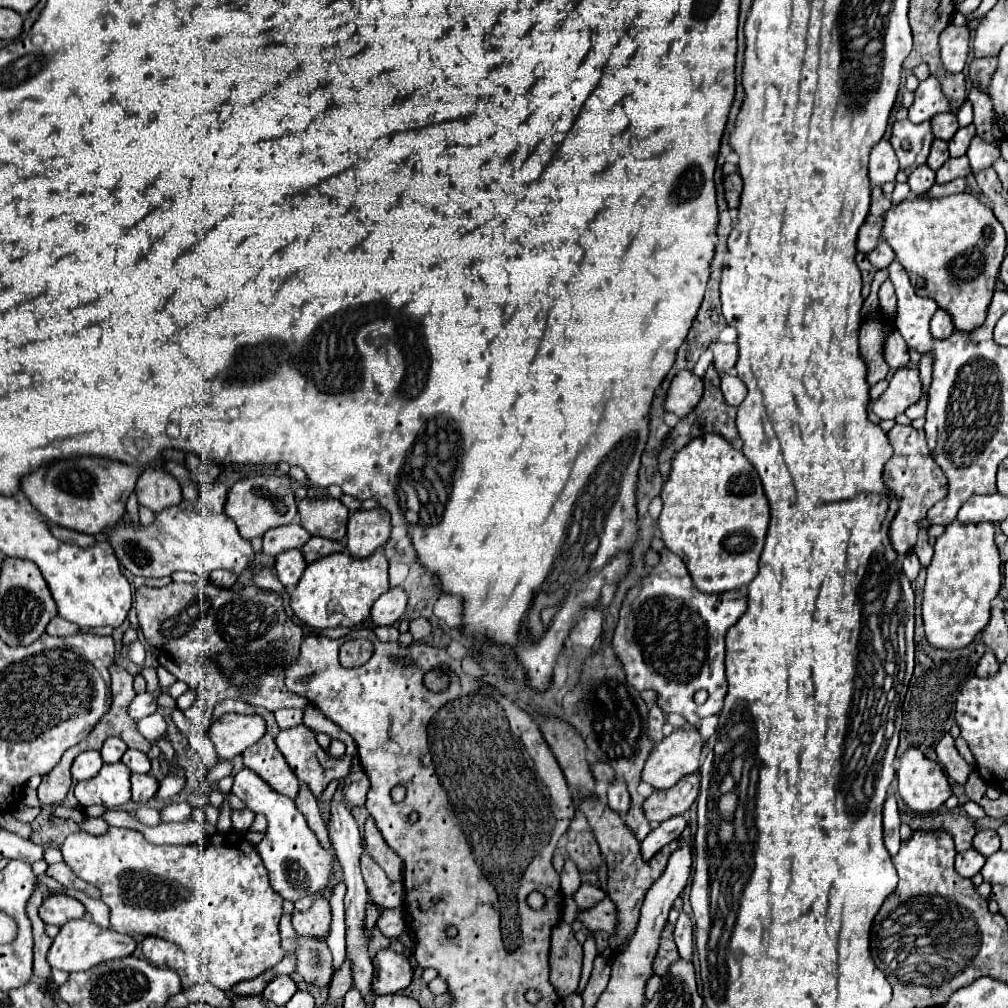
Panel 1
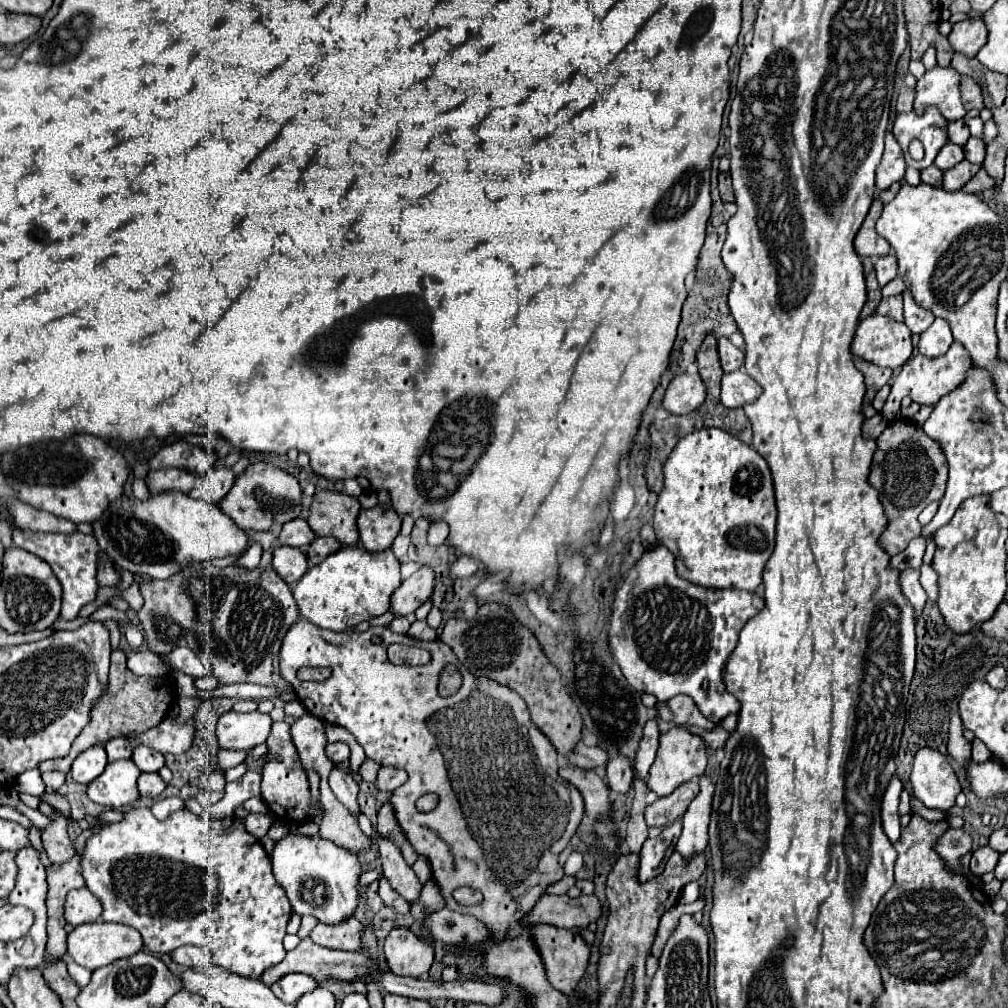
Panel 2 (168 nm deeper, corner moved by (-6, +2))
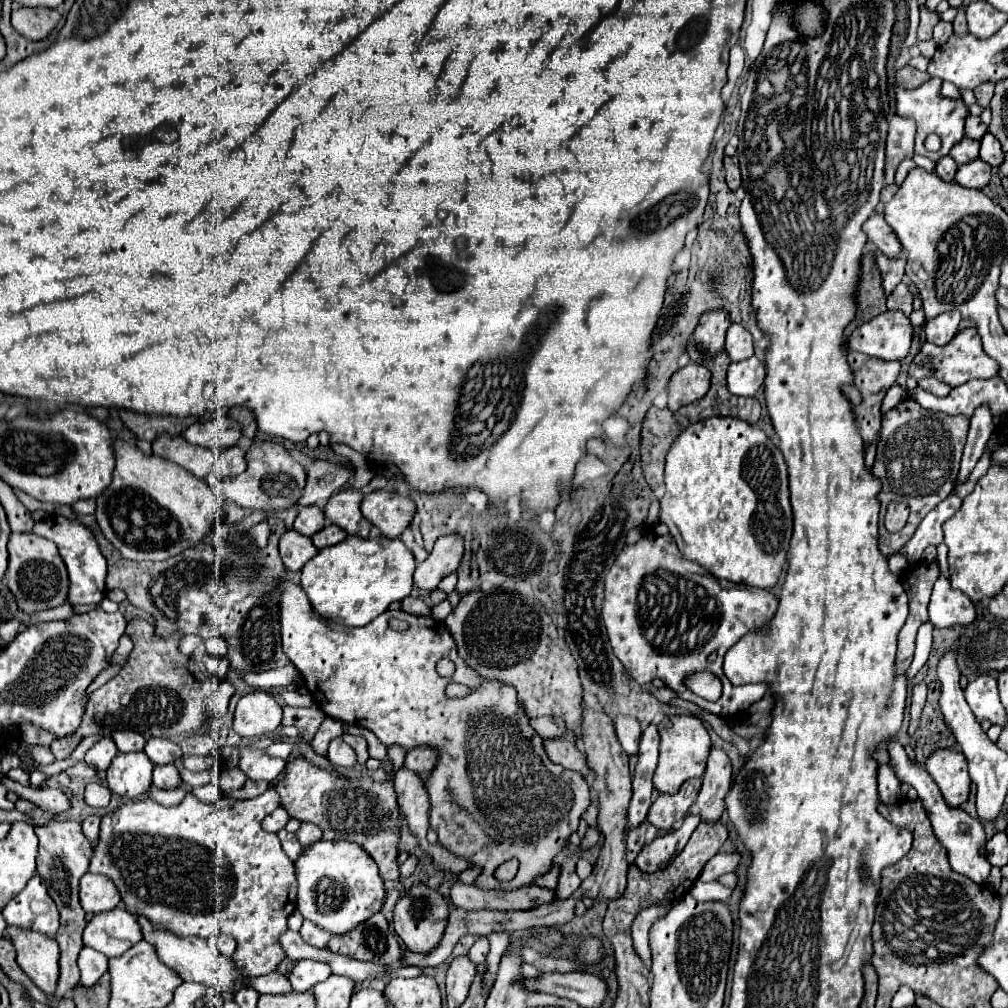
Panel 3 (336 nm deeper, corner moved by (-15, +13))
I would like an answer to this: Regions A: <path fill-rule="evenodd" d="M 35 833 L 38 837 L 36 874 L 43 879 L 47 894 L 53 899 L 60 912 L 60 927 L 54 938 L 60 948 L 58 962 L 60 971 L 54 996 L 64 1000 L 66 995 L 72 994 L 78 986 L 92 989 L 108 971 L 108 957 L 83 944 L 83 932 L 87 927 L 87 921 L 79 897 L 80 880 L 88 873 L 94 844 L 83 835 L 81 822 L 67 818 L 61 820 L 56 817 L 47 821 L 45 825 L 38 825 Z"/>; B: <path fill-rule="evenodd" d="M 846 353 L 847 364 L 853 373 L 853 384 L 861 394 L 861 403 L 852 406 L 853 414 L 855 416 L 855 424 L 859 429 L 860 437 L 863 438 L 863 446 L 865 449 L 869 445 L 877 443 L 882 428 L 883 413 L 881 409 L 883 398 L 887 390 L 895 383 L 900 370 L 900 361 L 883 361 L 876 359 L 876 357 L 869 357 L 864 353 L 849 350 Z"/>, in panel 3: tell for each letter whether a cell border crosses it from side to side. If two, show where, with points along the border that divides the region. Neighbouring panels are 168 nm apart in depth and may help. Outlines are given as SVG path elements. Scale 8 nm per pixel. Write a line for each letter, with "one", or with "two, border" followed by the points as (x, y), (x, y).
A: two, border (84, 946), (76, 958), (80, 985)
B: one

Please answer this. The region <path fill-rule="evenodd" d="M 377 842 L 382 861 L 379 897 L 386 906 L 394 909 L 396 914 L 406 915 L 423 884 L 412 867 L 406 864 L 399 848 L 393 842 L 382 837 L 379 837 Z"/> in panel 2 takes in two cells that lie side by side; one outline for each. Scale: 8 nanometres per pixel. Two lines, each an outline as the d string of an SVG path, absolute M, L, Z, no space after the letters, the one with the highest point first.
M379 837L377 842L382 861L381 876L404 900L408 903L415 902L423 884L412 867L406 864L399 848L393 842L382 837Z
M381 877L379 880L380 887L378 888L378 894L382 902L395 910L398 915L406 915L409 913L411 908L411 903L408 903L407 900L404 900L398 891L394 890L390 883Z

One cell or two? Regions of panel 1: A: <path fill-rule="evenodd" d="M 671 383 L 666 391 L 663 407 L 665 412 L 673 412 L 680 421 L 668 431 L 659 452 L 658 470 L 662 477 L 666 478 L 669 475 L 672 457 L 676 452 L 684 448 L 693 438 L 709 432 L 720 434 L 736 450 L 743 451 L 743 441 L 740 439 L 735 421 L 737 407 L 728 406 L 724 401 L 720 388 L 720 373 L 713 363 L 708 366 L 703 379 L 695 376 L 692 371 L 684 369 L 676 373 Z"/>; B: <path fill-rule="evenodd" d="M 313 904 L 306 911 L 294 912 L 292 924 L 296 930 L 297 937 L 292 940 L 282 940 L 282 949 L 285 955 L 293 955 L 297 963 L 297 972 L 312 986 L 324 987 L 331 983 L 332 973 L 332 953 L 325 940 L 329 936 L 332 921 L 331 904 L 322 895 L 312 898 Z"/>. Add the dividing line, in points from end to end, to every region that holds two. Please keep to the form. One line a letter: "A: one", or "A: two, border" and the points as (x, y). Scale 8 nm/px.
A: two, border (703, 379), (701, 397), (695, 406), (685, 416), (680, 418)
B: two, border (297, 935), (303, 934), (324, 941)

